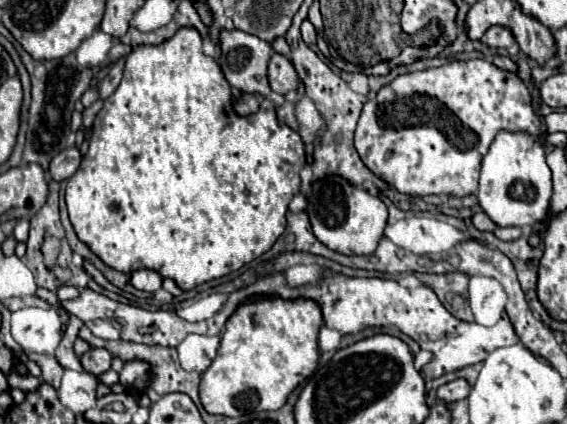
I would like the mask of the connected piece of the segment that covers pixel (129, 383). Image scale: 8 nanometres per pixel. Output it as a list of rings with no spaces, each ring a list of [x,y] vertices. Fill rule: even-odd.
[[[129,361],[119,373],[119,379],[129,393],[139,395],[149,385],[149,365],[143,365],[143,361]]]

